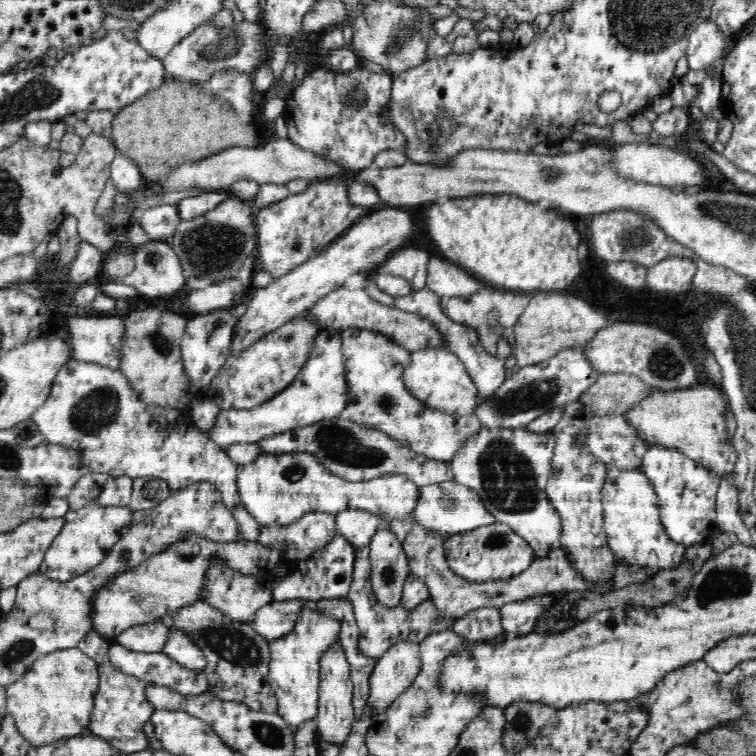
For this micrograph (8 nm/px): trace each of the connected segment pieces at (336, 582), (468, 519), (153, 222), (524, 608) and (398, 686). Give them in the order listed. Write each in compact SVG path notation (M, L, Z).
M336 535L324 548L314 552L308 560L296 560L287 564L288 574L280 580L272 580L274 601L304 600L318 602L321 599L345 598L352 584L354 572L354 545L342 535Z
M454 480L419 487L419 498L411 516L420 526L441 536L444 541L448 540L452 534L476 530L480 526L492 526L498 521L484 507L484 503L476 491L458 484Z
M168 203L134 211L131 220L144 228L150 241L168 241L176 232L181 218L178 214L177 205Z
M539 595L524 601L507 603L498 609L506 638L532 633L539 617L554 601L552 595Z
M400 641L378 657L370 676L370 698L366 706L384 712L414 682L420 672L420 647L415 642Z

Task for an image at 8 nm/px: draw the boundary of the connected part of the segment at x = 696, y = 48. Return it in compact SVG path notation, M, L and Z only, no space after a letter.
M710 20L701 22L690 34L687 44L687 60L692 70L704 70L718 58L726 56L731 43L720 27Z

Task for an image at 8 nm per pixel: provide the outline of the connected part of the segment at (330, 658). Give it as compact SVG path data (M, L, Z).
M338 638L330 644L329 649L323 652L319 662L319 699L316 721L318 723L317 736L321 740L340 746L349 737L352 723L355 720L352 706L354 683L350 678L350 665L342 649L342 641Z

